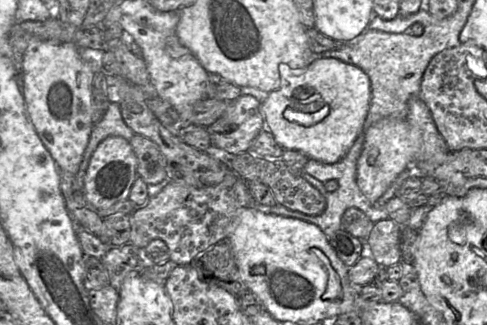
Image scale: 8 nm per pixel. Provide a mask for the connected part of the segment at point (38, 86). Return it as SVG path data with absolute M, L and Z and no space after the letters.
M32 41L25 53L24 58L22 62L22 94L25 101L25 107L27 114L29 116L29 120L32 123L35 131L37 132L40 140L42 141L43 145L46 147L46 149L49 151L51 157L56 162L58 168L60 171L67 171L69 173L72 173L74 175L77 174L80 164L83 159L84 151L87 147L87 144L90 139L91 132L94 127L93 123L93 100L92 100L92 94L90 89L90 80L92 77L92 70L91 65L87 61L85 61L80 53L79 48L73 43L67 43L67 42L52 42L52 41Z

